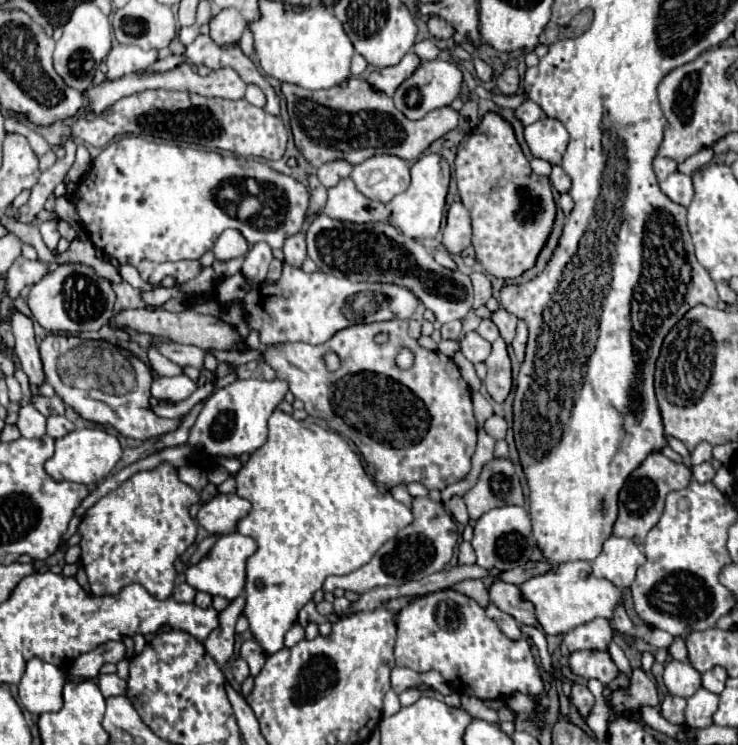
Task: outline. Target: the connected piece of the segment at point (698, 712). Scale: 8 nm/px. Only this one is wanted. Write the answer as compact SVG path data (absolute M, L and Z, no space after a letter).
M701 687L693 697L687 699L685 723L689 727L699 727L699 729L713 725L713 713L717 711L717 703L719 703L719 695Z

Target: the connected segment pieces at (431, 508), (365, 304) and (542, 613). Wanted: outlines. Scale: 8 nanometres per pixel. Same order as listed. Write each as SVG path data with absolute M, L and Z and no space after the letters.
M415 497L413 499L413 517L415 521L401 531L401 539L391 539L387 541L375 555L373 559L363 565L361 569L341 575L341 577L327 577L323 591L329 593L333 589L343 589L343 591L353 591L353 593L367 593L373 587L391 587L391 585L403 585L407 581L423 579L431 573L443 571L447 563L453 557L453 549L457 545L459 533L457 533L457 523L453 517L445 511L443 503L431 501L429 497Z
M289 265L283 267L283 275L277 283L247 285L245 277L237 273L217 283L215 295L221 305L227 305L235 299L241 301L249 327L257 329L261 335L261 345L277 345L285 341L305 341L311 345L321 345L337 331L355 323L409 319L419 305L415 293L399 285L353 283L321 271L309 275Z
M567 561L551 571L531 577L519 585L521 597L535 607L539 625L547 635L563 635L595 617L611 619L613 609L621 603L621 591L607 579L597 579L587 561Z

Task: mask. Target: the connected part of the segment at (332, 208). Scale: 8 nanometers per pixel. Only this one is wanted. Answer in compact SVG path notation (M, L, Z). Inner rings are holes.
M345 177L339 181L339 185L329 189L329 199L325 205L325 215L337 221L347 223L375 223L375 221L387 221L387 207L379 201L367 199L363 193L357 191L355 183Z

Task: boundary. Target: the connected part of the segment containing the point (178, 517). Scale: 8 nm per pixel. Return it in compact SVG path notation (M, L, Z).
M161 463L151 471L139 471L125 483L121 483L115 491L99 499L91 509L87 509L85 519L79 525L81 533L81 561L85 573L89 577L91 591L95 595L113 595L125 585L139 583L143 585L155 599L167 599L173 593L175 585L175 559L185 553L187 547L193 545L197 535L197 525L189 517L189 507L199 501L199 495L189 485L177 479L175 467L169 463Z

